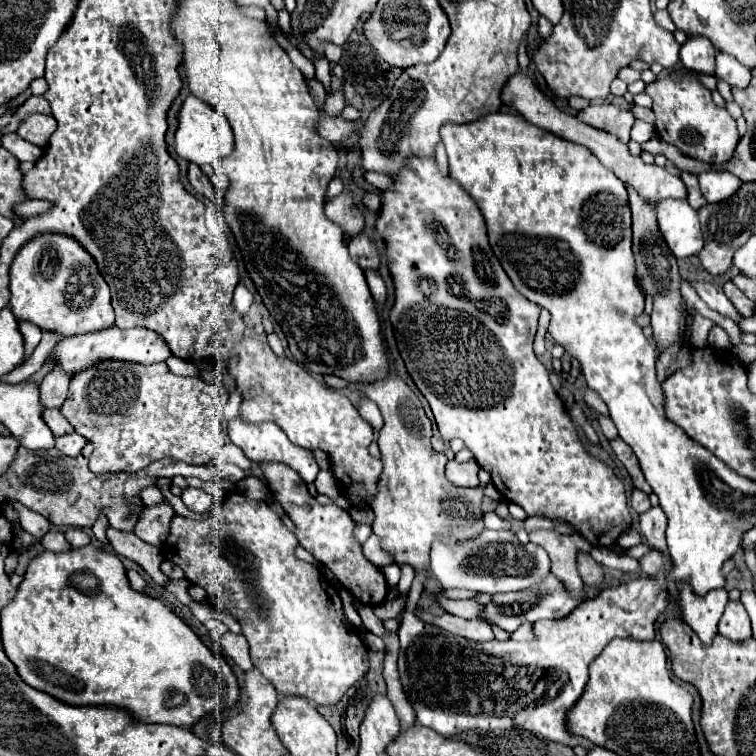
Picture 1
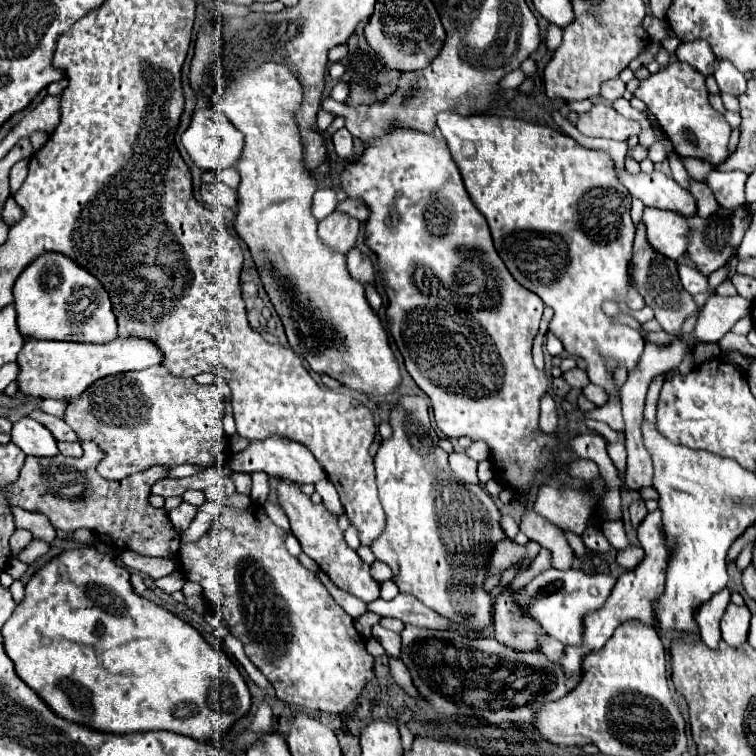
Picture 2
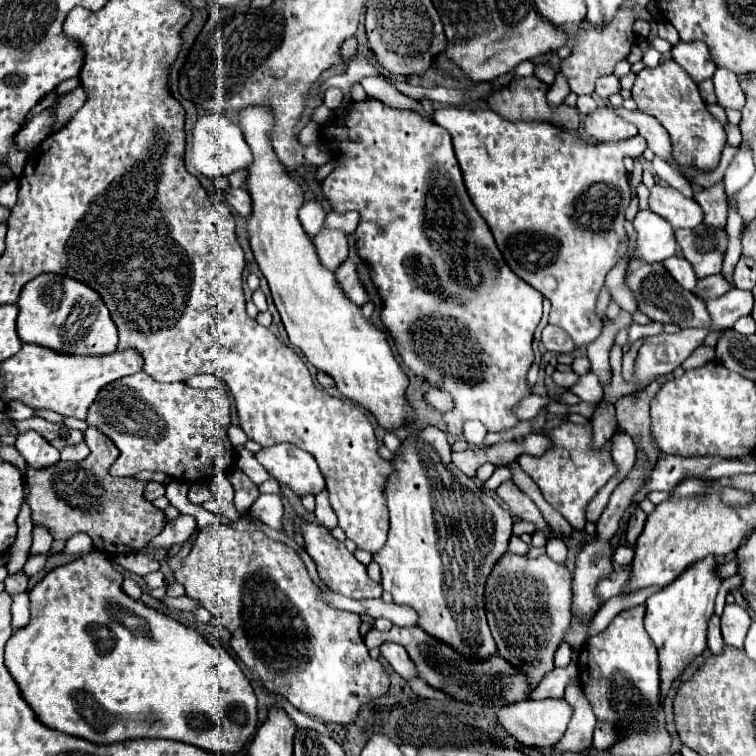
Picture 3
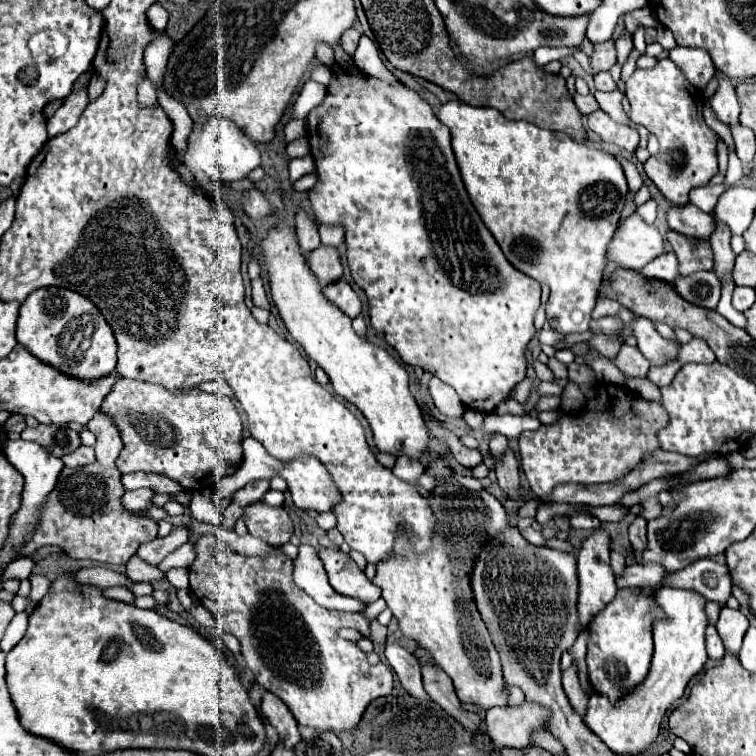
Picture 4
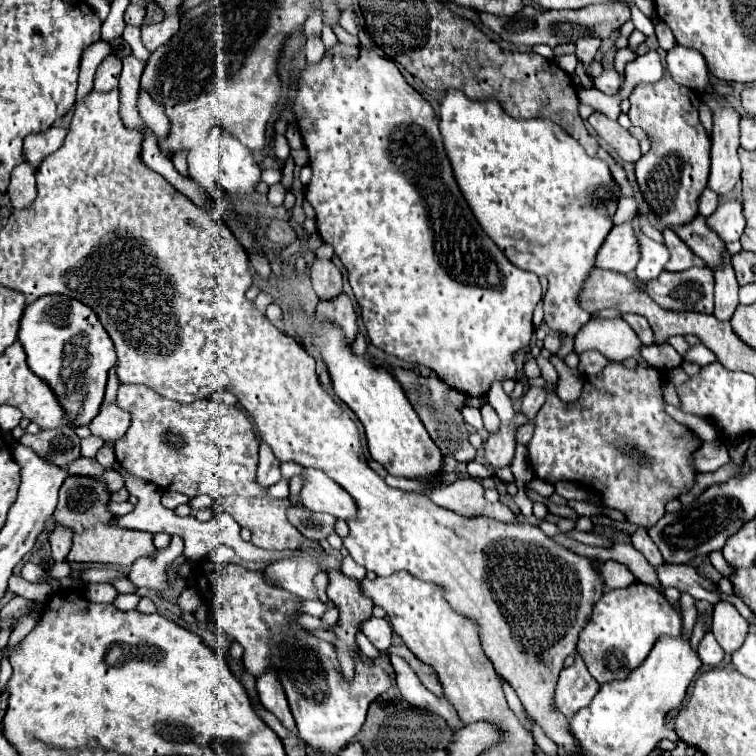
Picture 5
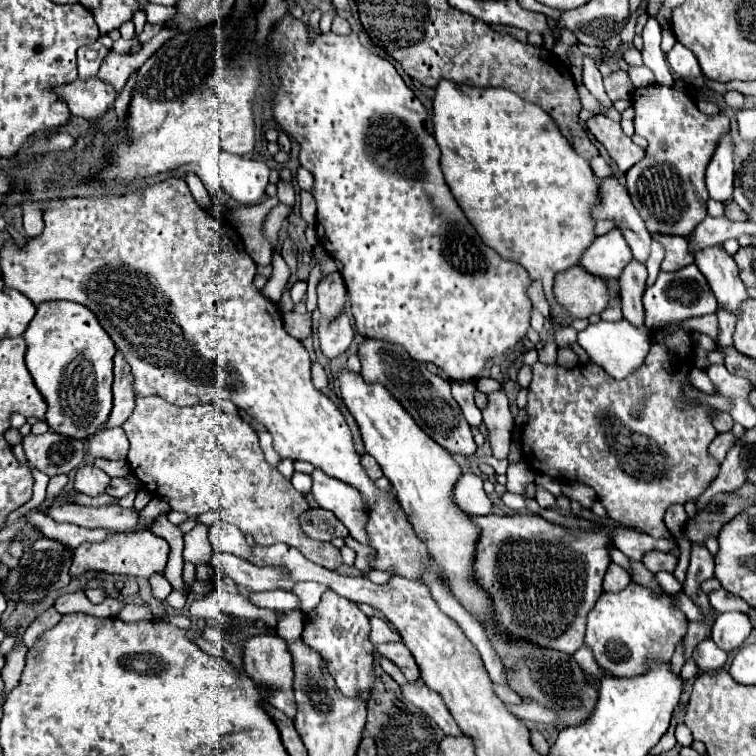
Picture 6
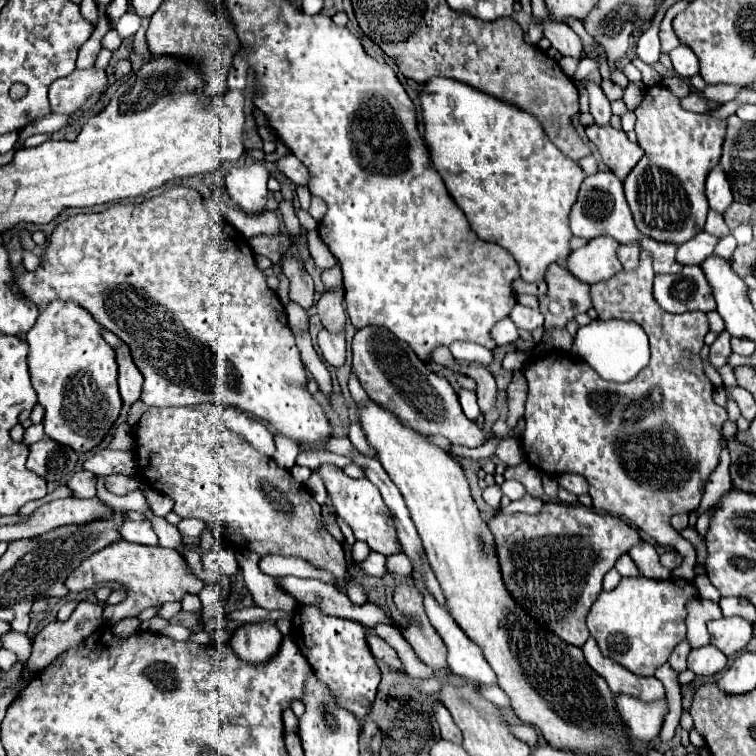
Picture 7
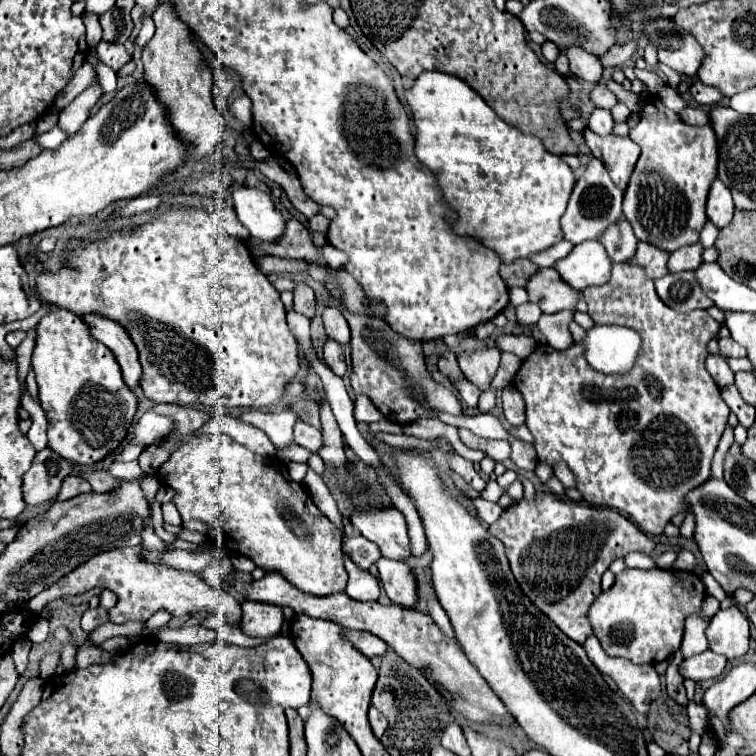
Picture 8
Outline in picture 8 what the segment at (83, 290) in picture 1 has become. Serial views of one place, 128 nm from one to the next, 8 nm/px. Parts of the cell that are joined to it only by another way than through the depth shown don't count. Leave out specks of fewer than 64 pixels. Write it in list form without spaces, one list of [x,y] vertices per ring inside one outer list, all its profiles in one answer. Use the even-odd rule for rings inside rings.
[[[54,308],[50,310],[50,314],[46,314],[40,320],[36,332],[38,336],[36,336],[34,356],[32,356],[32,368],[36,372],[40,406],[48,418],[48,448],[72,464],[86,464],[86,466],[96,464],[104,460],[108,454],[116,452],[116,448],[126,438],[128,428],[132,426],[134,414],[138,410],[138,398],[124,384],[120,366],[116,364],[112,352],[108,352],[104,344],[92,338],[88,326],[80,316],[68,310]]]

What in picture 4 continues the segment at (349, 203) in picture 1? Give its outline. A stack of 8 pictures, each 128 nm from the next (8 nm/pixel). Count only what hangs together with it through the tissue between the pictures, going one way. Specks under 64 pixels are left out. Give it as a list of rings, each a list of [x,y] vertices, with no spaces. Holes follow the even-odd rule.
[[[320,246],[308,254],[308,266],[312,274],[318,278],[320,286],[334,284],[342,276],[342,264],[336,248]]]

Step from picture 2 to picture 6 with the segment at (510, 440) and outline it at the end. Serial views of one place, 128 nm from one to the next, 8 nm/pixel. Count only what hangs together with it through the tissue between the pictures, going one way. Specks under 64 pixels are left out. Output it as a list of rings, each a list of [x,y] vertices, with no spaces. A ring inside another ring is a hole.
[[[284,14],[280,20],[274,22],[266,46],[268,46],[268,56],[278,58],[278,78],[280,78],[280,86],[272,98],[272,116],[282,126],[284,132],[296,138],[300,146],[300,164],[314,174],[314,198],[318,204],[314,228],[320,246],[330,256],[342,262],[342,278],[346,282],[346,290],[352,302],[352,314],[358,332],[368,338],[382,338],[404,346],[414,360],[436,364],[452,380],[476,380],[476,376],[484,370],[488,358],[504,354],[526,334],[530,326],[530,308],[532,308],[532,302],[526,296],[526,288],[530,286],[532,280],[528,278],[528,272],[520,264],[502,258],[496,250],[492,250],[480,240],[474,226],[468,222],[462,208],[454,200],[440,170],[440,148],[424,128],[424,120],[428,116],[426,108],[404,84],[394,64],[366,50],[366,46],[360,44],[356,34],[338,36],[334,32],[326,32],[312,38],[310,28],[306,28],[306,22],[302,18],[292,18],[290,14]]]

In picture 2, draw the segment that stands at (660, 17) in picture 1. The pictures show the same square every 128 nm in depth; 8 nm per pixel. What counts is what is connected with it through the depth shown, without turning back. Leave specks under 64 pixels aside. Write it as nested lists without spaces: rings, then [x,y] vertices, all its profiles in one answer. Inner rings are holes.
[[[646,16],[646,18],[644,18],[644,30],[646,30],[648,36],[650,36],[652,40],[656,40],[656,42],[666,36],[666,32],[664,32],[660,20],[654,18],[654,16]]]

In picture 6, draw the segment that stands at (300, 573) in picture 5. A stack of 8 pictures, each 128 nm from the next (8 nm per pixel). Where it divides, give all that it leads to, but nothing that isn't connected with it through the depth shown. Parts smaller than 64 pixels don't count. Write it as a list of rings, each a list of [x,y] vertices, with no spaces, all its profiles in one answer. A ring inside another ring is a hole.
[[[215,552],[210,565],[221,576],[230,576],[236,584],[250,590],[292,590],[294,582],[288,580],[288,574],[280,568],[260,568],[234,554]]]

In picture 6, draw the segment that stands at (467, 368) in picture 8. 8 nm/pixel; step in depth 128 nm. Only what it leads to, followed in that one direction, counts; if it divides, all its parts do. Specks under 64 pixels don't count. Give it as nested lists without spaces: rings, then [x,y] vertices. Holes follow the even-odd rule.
[[[494,390],[488,394],[488,402],[482,410],[484,424],[490,432],[490,444],[492,444],[492,454],[496,458],[506,458],[510,450],[510,430],[514,424],[514,418],[508,410],[508,398],[504,392]]]

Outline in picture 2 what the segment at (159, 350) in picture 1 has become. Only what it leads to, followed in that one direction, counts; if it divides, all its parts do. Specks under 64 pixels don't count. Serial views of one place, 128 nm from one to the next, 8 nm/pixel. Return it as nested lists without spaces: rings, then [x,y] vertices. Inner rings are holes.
[[[116,338],[108,344],[26,340],[16,358],[16,364],[20,368],[16,384],[22,394],[32,398],[54,398],[70,404],[100,378],[130,370],[144,370],[148,366],[160,364],[160,354],[154,344],[148,344],[148,340],[140,338]]]

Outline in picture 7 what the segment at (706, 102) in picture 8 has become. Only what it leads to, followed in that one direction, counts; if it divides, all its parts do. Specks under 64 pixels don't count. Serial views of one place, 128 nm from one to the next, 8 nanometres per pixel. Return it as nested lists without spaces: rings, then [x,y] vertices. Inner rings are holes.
[[[716,84],[716,86],[706,86],[702,90],[702,98],[716,102],[716,104],[724,104],[728,100],[732,100],[742,88],[738,86],[726,86],[726,84]]]

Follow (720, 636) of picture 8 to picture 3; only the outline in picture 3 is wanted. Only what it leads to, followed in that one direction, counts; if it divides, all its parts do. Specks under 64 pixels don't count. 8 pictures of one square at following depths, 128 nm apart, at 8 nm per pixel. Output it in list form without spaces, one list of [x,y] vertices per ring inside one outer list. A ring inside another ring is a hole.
[[[726,604],[724,614],[722,614],[722,636],[728,646],[742,648],[744,646],[744,636],[750,628],[750,616],[744,608],[738,604]]]

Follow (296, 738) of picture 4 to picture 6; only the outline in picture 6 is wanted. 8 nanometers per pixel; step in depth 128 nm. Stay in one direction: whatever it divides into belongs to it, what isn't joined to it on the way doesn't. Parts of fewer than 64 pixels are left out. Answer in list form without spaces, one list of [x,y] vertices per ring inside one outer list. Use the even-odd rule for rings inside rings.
[[[256,634],[248,636],[244,640],[238,640],[242,646],[242,662],[244,662],[244,672],[256,680],[268,686],[268,704],[280,708],[286,716],[296,716],[296,702],[292,696],[292,680],[294,680],[294,670],[292,670],[292,656],[288,650],[288,642],[282,640],[276,634]]]

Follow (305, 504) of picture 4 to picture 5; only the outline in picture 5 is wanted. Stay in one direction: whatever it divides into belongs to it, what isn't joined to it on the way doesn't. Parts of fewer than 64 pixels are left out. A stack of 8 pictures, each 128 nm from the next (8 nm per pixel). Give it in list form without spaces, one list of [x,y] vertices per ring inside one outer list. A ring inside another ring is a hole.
[[[306,468],[302,472],[304,488],[302,488],[302,504],[312,512],[326,512],[342,520],[352,520],[356,516],[354,498],[340,488],[334,480],[326,476],[326,472]]]

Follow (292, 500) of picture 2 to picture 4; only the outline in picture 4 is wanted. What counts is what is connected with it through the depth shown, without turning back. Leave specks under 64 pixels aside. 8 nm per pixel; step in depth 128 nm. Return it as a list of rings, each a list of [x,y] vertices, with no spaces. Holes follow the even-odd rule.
[[[322,550],[320,560],[324,562],[330,586],[348,598],[356,598],[364,604],[376,602],[380,598],[380,588],[376,588],[362,570],[340,550]]]

